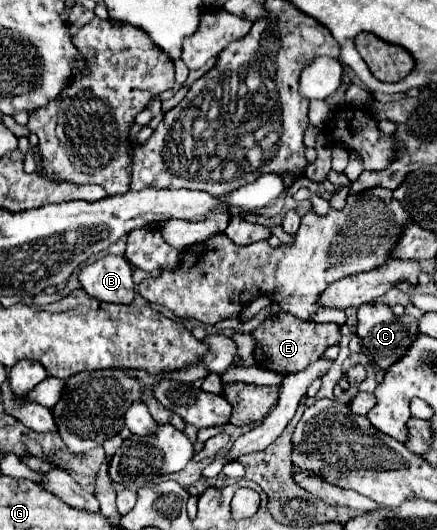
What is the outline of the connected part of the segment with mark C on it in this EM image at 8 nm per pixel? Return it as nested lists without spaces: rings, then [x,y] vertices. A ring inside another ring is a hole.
[[[372,302],[372,304],[364,304],[358,308],[358,330],[356,332],[358,332],[364,348],[374,358],[376,366],[386,370],[396,360],[400,360],[404,356],[404,352],[408,350],[408,346],[414,342],[414,334],[418,334],[418,324],[410,316],[402,316],[402,318],[394,316],[392,310],[382,302]]]

